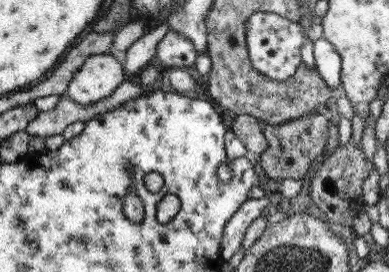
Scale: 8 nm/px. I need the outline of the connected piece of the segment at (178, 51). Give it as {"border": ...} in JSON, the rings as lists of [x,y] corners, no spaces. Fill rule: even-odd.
{"border":[[[174,32],[166,34],[154,48],[156,70],[176,70],[176,68],[194,68],[194,50],[188,38]]]}

